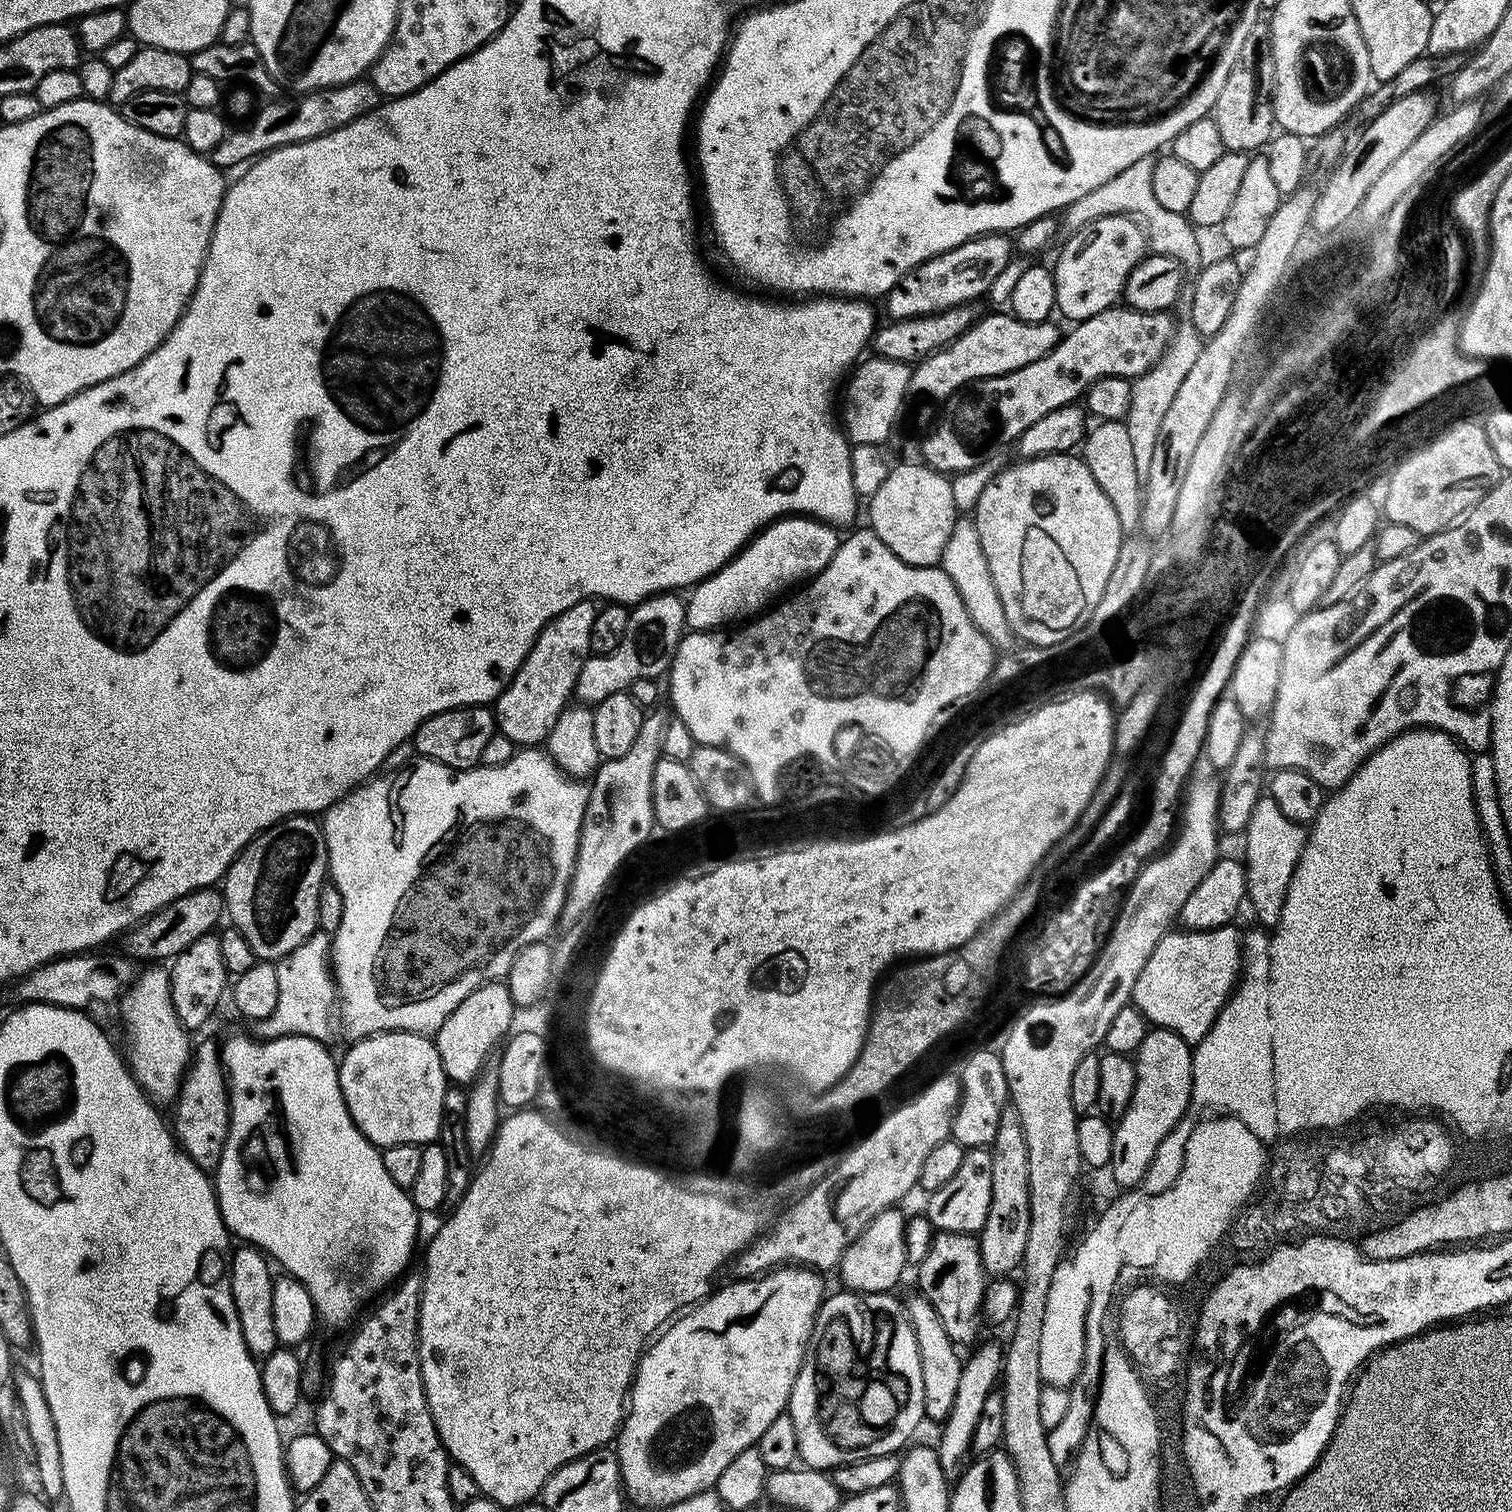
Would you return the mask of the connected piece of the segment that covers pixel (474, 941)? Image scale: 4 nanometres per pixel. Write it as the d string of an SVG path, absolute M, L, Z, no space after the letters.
M528 746L517 751L510 762L493 768L477 766L457 770L420 758L396 771L369 779L328 807L322 816L324 841L328 847L328 876L331 883L338 886L338 894L342 894L342 926L338 926L332 936L330 964L338 993L338 1020L343 1031L345 1028L352 1035L353 1041L375 1036L377 1032L436 1033L466 994L478 990L483 984L500 982L507 977L520 948L549 939L547 936L552 927L557 927L563 910L579 849L580 828L589 793L589 789L580 784L583 783L579 779L566 778L564 771L548 757L547 751Z

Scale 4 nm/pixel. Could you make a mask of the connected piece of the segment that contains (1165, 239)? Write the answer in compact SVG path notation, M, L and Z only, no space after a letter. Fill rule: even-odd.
M1153 157L1139 159L1133 165L1128 166L1126 170L1122 170L1121 174L1116 174L1114 178L1108 179L1102 186L1084 194L1082 198L1076 199L1074 203L1065 208L1064 222L1069 227L1068 230L1073 232L1100 217L1142 216L1144 217L1142 226L1145 230L1145 239L1149 249L1155 255L1174 257L1186 270L1199 269L1201 258L1195 238L1195 227L1185 213L1166 210L1164 206L1159 205L1153 190L1154 164Z

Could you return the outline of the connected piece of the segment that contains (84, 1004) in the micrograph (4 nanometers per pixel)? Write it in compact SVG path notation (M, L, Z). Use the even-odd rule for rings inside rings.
M89 950L83 954L52 960L49 964L43 964L33 972L26 973L11 985L13 1005L49 1004L59 1008L88 1010L91 1009L91 1004L119 1001L136 979L137 965L123 954L99 956L100 954L99 951Z

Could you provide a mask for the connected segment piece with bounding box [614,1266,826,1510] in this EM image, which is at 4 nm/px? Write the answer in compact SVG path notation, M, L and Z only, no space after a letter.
M780 1266L775 1270L765 1271L755 1278L739 1278L740 1280L726 1285L725 1288L717 1287L695 1306L677 1315L645 1347L644 1354L640 1357L640 1365L636 1368L636 1376L632 1380L630 1403L627 1405L626 1415L614 1441L614 1451L620 1463L620 1482L624 1485L627 1499L631 1503L633 1500L640 1508L668 1510L672 1505L694 1494L709 1491L718 1482L722 1470L726 1470L726 1466L730 1466L730 1462L734 1462L734 1458L738 1458L742 1450L753 1447L759 1442L762 1438L762 1430L766 1430L766 1426L770 1426L774 1418L785 1415L792 1387L798 1378L804 1355L807 1354L808 1339L812 1336L812 1328L816 1325L816 1315L826 1299L826 1291L824 1292L824 1284L820 1281L820 1276L819 1271L808 1266Z

